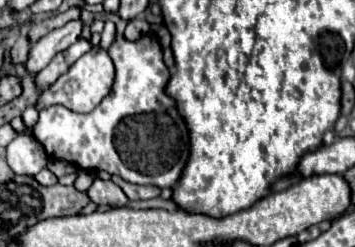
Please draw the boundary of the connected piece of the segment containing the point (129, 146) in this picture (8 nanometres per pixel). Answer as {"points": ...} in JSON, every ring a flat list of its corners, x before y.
{"points":[[143,34,139,40,129,42,123,36,117,36,109,48,109,56,115,64,115,84,101,100,101,104,89,114,77,114,65,106,49,106,39,112,39,120,33,128,33,136,43,144,45,152,53,160,65,160,85,170,105,170,117,174,133,184,153,184,157,188,173,188,179,178,185,162,189,158,189,132,177,112,173,98,165,94,169,82,169,70,163,64,163,52,155,34]]}

